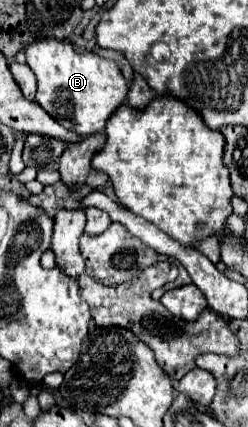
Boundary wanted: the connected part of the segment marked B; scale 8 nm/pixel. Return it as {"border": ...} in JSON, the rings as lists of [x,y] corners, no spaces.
{"border":[[[39,39],[25,49],[27,65],[37,79],[37,103],[65,129],[83,137],[105,131],[107,119],[127,101],[129,85],[119,67],[95,53],[77,53],[73,43]]]}

